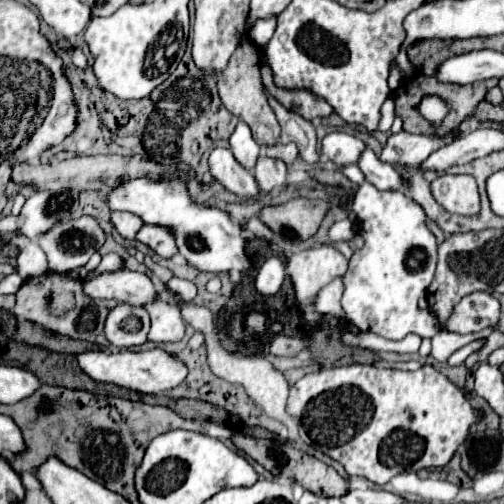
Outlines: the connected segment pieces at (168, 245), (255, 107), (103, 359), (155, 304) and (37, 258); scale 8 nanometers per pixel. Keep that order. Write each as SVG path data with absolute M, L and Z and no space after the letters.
M144 225L138 235L138 241L142 241L144 245L148 245L150 249L154 249L160 257L172 257L178 253L176 247L176 237L168 227L160 227L160 225Z
M248 39L240 41L238 49L234 51L234 57L230 59L230 65L222 73L216 73L216 79L218 79L218 91L220 91L220 99L222 99L224 107L230 113L234 113L236 117L240 117L252 129L256 143L258 145L278 143L280 123L276 121L272 107L268 105L268 95L266 95L266 89L262 85L258 49Z
M156 347L150 351L130 351L130 349L122 349L118 353L102 353L102 351L90 351L90 353L82 353L78 355L78 363L82 367L84 373L88 373L94 381L102 381L102 383L114 383L118 387L126 387L138 393L162 393L166 389L178 387L186 375L188 375L188 367L186 363Z
M154 297L150 303L144 305L144 309L148 311L152 321L148 333L150 341L166 343L166 341L180 341L184 337L184 321L178 307L170 307L160 297Z
M20 231L12 233L12 245L18 247L18 273L24 281L44 275L48 273L48 263L46 263L46 255L42 253L42 249L36 245L36 241L24 237Z

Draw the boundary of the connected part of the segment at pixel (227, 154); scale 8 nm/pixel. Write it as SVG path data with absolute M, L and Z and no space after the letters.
M214 149L210 153L210 173L212 177L222 183L230 193L238 197L258 199L260 189L254 181L254 175L234 159L230 149Z

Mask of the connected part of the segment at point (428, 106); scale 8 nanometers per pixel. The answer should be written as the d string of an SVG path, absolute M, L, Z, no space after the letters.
M424 95L416 109L436 129L442 125L444 117L448 115L448 103L440 95Z

